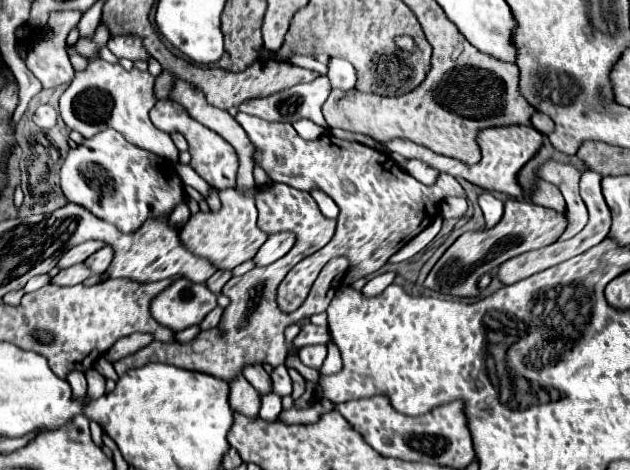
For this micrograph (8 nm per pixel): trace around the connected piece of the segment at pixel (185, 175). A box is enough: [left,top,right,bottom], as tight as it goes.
[174,162,208,194]

